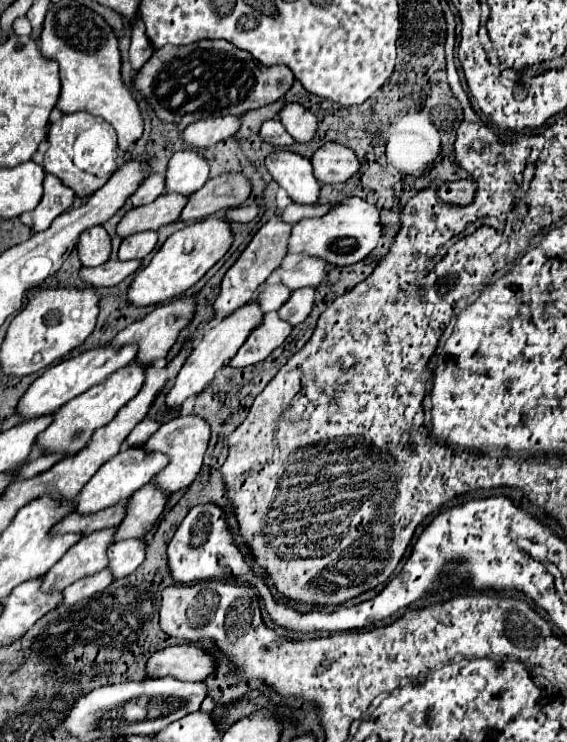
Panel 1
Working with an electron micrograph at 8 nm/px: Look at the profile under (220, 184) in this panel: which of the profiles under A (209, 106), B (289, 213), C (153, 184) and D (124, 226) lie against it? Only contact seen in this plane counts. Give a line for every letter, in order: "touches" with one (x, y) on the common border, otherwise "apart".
A: apart
B: apart
C: apart
D: touches (183, 207)

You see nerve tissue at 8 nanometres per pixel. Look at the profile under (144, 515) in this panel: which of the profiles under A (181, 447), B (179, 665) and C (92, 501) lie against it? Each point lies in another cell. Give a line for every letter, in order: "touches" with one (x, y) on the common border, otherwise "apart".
A: touches (160, 488)
B: apart
C: touches (140, 488)

